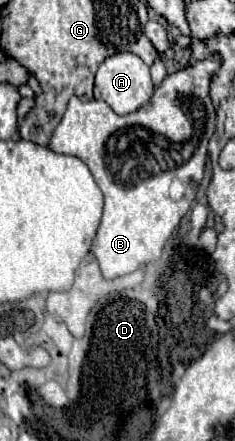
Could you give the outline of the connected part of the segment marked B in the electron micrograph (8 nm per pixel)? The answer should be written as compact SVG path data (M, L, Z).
M215 54L167 76L155 88L151 100L127 116L115 114L103 100L81 102L77 96L69 100L69 108L55 128L49 148L57 154L85 158L85 164L105 196L103 218L91 246L91 252L99 260L103 278L119 278L159 260L165 242L175 234L181 218L191 210L199 182L203 180L207 144L215 132L215 108L209 98L209 84L211 74L215 74L217 68L219 56Z

